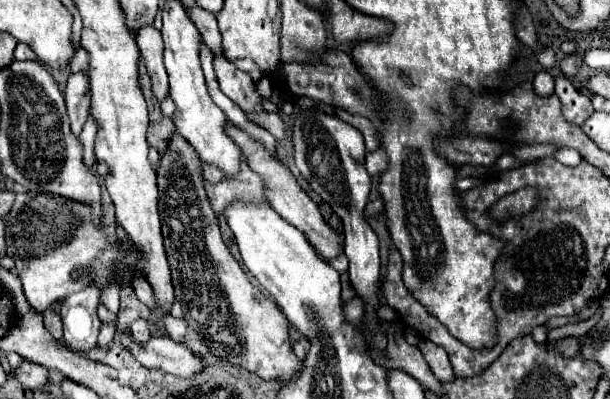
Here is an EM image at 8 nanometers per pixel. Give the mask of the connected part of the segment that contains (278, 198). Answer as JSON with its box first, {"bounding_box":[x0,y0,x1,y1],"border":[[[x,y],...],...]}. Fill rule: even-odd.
{"bounding_box":[225,121,343,259],"border":[[[231,121],[227,123],[227,129],[225,133],[241,147],[243,155],[245,155],[245,161],[247,165],[263,179],[263,185],[267,189],[267,203],[285,219],[289,221],[293,227],[297,227],[299,231],[303,231],[309,239],[309,243],[321,251],[321,255],[325,259],[333,259],[341,253],[341,247],[343,247],[343,241],[339,241],[339,237],[335,237],[335,233],[331,233],[331,229],[327,229],[327,223],[323,221],[321,213],[319,213],[319,207],[307,197],[307,193],[299,187],[297,179],[293,177],[293,173],[279,161],[279,157],[275,153],[269,153],[257,139],[253,139],[249,133],[245,133],[241,127],[233,125]]]}

